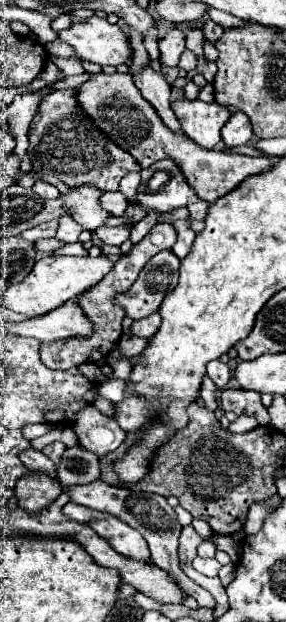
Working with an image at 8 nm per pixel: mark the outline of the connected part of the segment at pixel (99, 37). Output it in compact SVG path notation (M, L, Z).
M100 17L74 23L70 29L60 31L58 37L72 45L80 59L98 63L102 67L118 67L132 57L130 41L124 31Z

